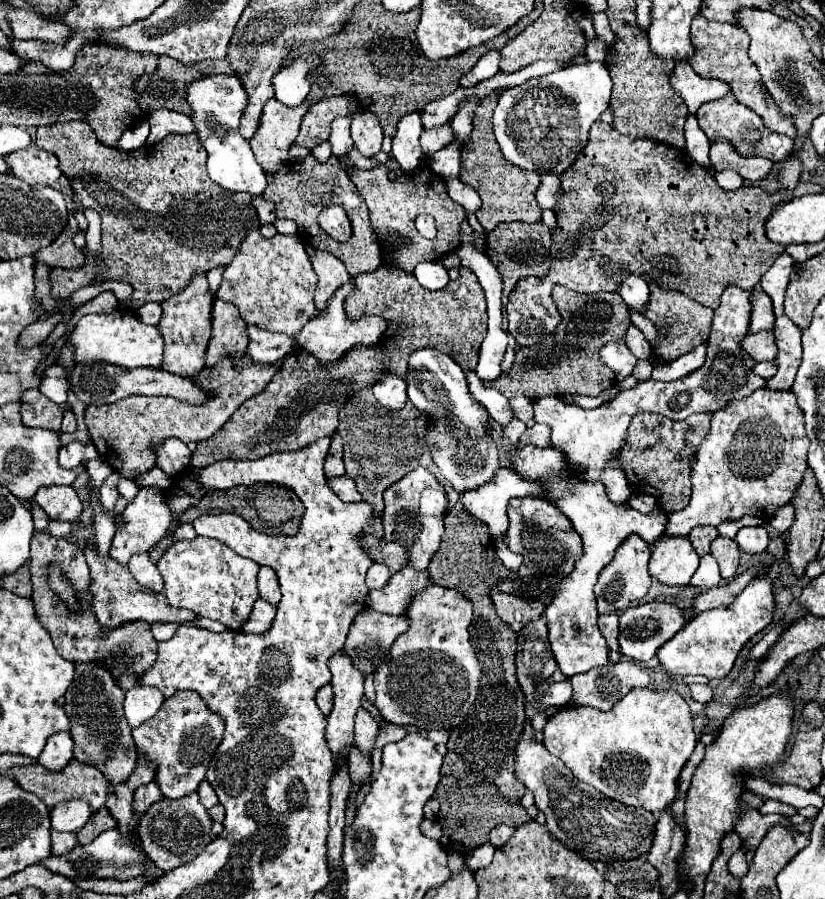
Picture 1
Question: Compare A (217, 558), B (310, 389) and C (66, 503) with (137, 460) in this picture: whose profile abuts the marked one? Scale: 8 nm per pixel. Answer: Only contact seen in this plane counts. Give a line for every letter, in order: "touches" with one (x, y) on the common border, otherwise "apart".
A: apart
B: touches (243, 403)
C: apart

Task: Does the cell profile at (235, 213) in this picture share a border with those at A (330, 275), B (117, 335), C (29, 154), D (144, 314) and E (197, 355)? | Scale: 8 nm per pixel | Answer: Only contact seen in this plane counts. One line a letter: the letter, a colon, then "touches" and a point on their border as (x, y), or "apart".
A: apart
B: touches (129, 308)
C: touches (50, 153)
D: touches (147, 303)
E: touches (185, 287)

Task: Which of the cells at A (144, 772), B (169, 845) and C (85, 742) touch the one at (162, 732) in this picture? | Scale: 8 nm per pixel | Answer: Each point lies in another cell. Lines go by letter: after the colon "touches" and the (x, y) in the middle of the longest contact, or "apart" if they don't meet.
A: touches (150, 760)
B: touches (179, 798)
C: touches (133, 739)

